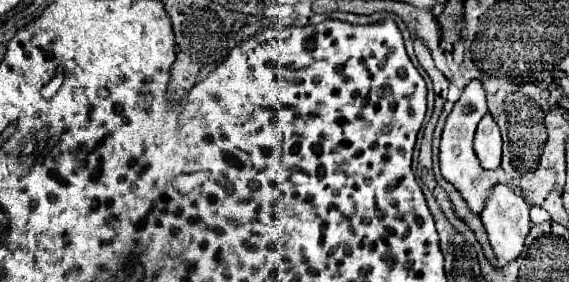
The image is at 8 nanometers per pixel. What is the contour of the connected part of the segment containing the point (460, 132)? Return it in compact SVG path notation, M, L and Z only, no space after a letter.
M470 80L460 98L456 100L452 112L448 114L446 118L446 124L444 124L444 130L442 130L442 140L440 140L440 170L442 170L442 176L452 182L464 196L464 200L468 202L470 210L480 214L482 208L484 208L484 200L488 196L488 190L492 184L498 182L498 176L496 172L488 172L486 168L480 168L480 160L476 160L476 152L472 148L472 136L474 136L474 130L480 122L480 118L488 112L488 104L486 104L486 90L482 86L480 80Z

